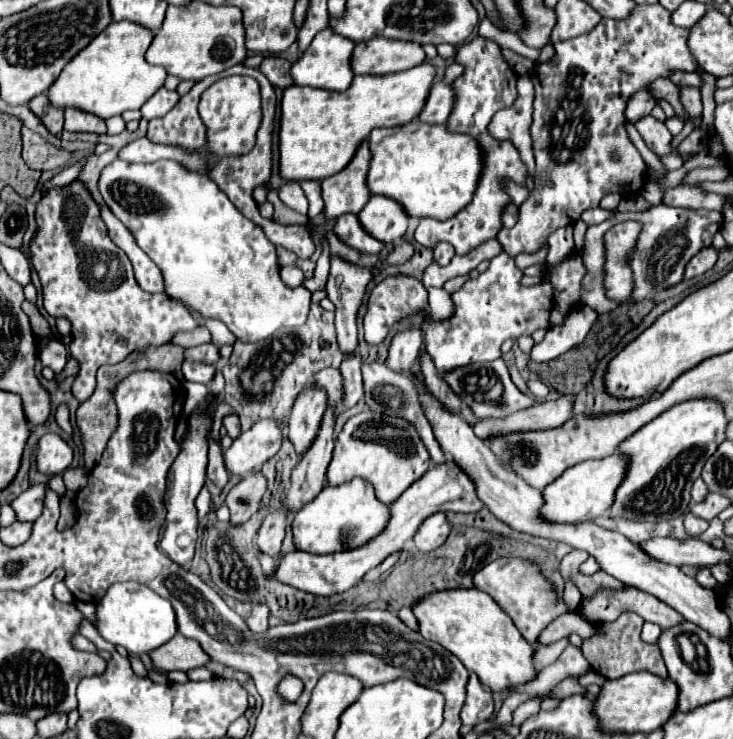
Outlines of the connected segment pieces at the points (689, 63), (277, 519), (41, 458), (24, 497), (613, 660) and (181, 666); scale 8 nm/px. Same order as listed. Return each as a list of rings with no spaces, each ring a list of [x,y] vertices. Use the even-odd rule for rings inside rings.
[[[636,5],[626,19],[602,19],[590,33],[584,33],[582,37],[574,37],[570,41],[554,43],[554,57],[534,67],[530,75],[534,83],[534,119],[530,133],[536,157],[536,177],[530,197],[520,207],[518,223],[512,229],[502,229],[498,233],[498,241],[502,241],[506,253],[512,257],[518,253],[536,253],[540,247],[544,247],[550,233],[576,223],[586,209],[598,207],[604,195],[614,191],[624,193],[630,185],[632,191],[636,187],[638,191],[642,189],[648,167],[626,133],[626,103],[634,93],[648,89],[648,85],[658,77],[668,79],[674,71],[698,71],[698,63],[688,49],[688,35],[688,29],[672,25],[670,11],[666,11],[662,5]],[[564,101],[566,117],[580,117],[580,123],[584,123],[580,127],[586,127],[586,135],[584,143],[576,145],[570,157],[560,159],[552,147],[552,127],[556,111],[564,107]]]
[[[280,507],[274,513],[270,513],[260,527],[258,549],[270,557],[278,557],[288,523],[290,523],[290,511],[286,507]]]
[[[46,433],[38,441],[36,469],[46,475],[58,475],[66,471],[72,463],[72,449],[68,443],[54,433]]]
[[[36,483],[32,487],[28,487],[22,495],[18,495],[10,505],[14,507],[16,515],[20,521],[30,521],[34,523],[44,507],[44,495],[46,495],[48,485],[46,483]]]
[[[626,611],[614,623],[606,623],[606,625],[598,625],[598,627],[602,627],[604,633],[596,635],[592,639],[586,639],[582,645],[582,655],[590,663],[592,671],[596,671],[608,679],[620,679],[634,671],[650,671],[658,677],[668,677],[662,655],[658,653],[658,645],[648,645],[640,639],[642,617]]]
[[[176,633],[168,643],[164,643],[162,647],[154,649],[150,653],[154,667],[162,669],[162,671],[188,671],[188,669],[196,669],[196,667],[204,667],[210,657],[202,651],[202,647],[198,645],[198,641],[188,639],[180,633]]]

